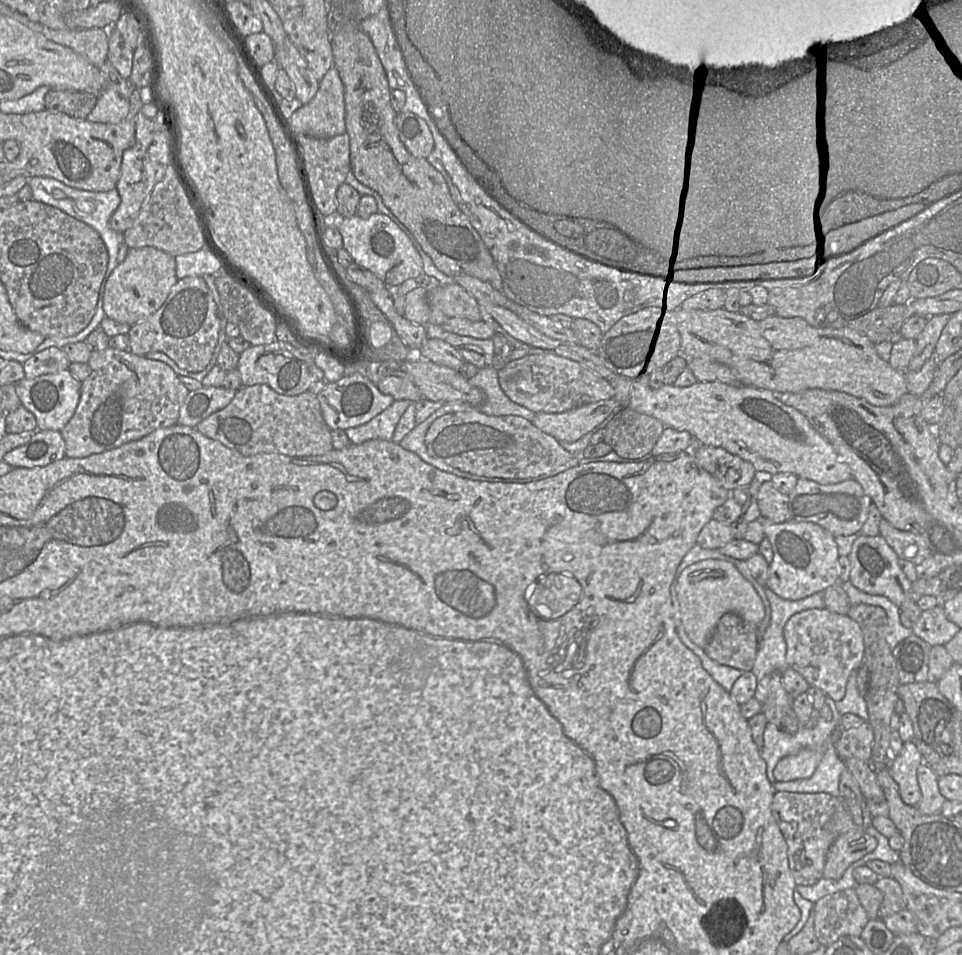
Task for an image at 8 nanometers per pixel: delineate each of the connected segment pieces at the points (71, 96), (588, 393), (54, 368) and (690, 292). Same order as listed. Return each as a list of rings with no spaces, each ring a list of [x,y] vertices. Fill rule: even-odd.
[[[50,89],[44,97],[45,109],[86,118],[95,107],[99,95],[86,91]]]
[[[553,352],[528,353],[510,360],[497,372],[499,385],[506,396],[534,413],[561,413],[614,396],[614,389],[606,379]]]
[[[49,347],[33,354],[23,365],[27,379],[34,379],[41,375],[53,374],[68,369],[70,361],[63,349]]]
[[[387,6],[358,23],[371,39],[390,91],[400,90],[405,94],[401,112],[414,113],[426,122],[434,141],[433,150],[426,159],[442,174],[454,203],[468,217],[492,255],[501,276],[503,294],[539,315],[565,314],[572,319],[583,318],[596,324],[603,335],[599,347],[592,351],[614,374],[635,377],[663,373],[667,363],[682,356],[679,323],[686,311],[692,310],[684,309],[685,301],[709,289],[751,289],[753,284],[740,281],[692,283],[692,276],[684,274],[649,275],[608,266],[563,248],[529,228],[503,208],[467,171],[438,130],[407,69]],[[655,300],[674,303],[676,308],[642,308],[643,303]]]

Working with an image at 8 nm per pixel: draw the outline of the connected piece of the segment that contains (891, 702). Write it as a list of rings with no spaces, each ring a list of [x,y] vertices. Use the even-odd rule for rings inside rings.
[[[857,604],[849,608],[847,615],[860,626],[864,637],[864,662],[869,670],[869,685],[865,700],[868,710],[868,721],[873,729],[874,741],[870,765],[877,771],[890,762],[891,719],[895,712],[895,704],[899,699],[898,687],[900,685],[898,670],[892,650],[886,641],[885,629],[887,615],[885,610],[878,605]]]

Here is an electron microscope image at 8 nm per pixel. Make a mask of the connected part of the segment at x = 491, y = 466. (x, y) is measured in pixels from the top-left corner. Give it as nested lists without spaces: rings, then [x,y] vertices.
[[[472,406],[437,418],[426,432],[425,445],[430,456],[454,468],[478,476],[498,478],[540,480],[539,476],[557,469],[574,457],[554,437],[538,429],[531,421],[514,415],[490,416]]]

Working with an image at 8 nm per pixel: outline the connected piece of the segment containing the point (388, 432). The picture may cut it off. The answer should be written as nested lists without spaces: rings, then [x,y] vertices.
[[[395,400],[369,422],[345,430],[351,444],[361,444],[367,440],[392,440],[395,428],[408,406],[409,400]]]

